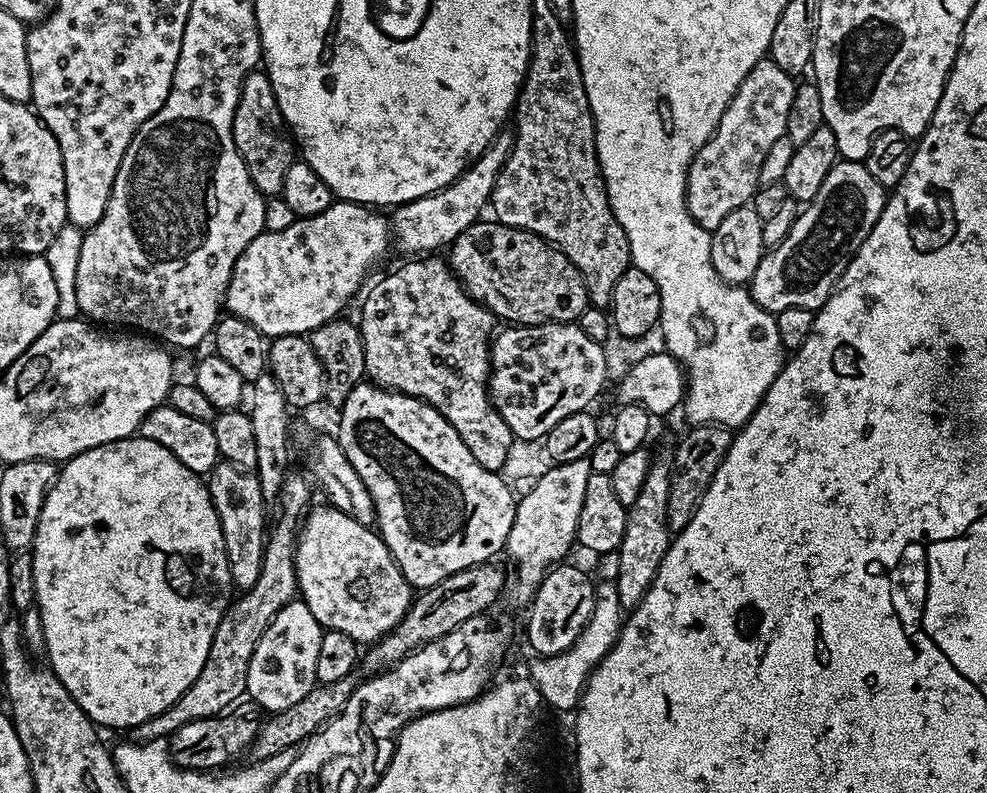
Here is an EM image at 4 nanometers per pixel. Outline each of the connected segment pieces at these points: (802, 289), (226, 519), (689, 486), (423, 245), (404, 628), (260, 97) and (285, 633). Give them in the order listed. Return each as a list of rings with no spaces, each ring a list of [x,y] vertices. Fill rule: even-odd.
[[[841,159],[830,169],[829,173],[826,174],[826,178],[822,181],[822,186],[819,187],[817,194],[814,198],[805,203],[803,207],[799,209],[796,221],[790,226],[790,234],[786,234],[786,238],[782,238],[782,242],[778,242],[776,248],[770,248],[765,251],[758,262],[757,269],[754,270],[754,274],[750,281],[750,291],[752,293],[753,300],[756,301],[758,306],[762,306],[770,313],[781,312],[782,310],[790,310],[790,306],[802,306],[803,308],[811,308],[813,310],[820,309],[821,306],[827,302],[830,298],[830,294],[835,292],[836,285],[839,284],[841,278],[844,276],[844,272],[848,269],[848,263],[852,260],[852,255],[862,246],[862,242],[866,242],[866,238],[870,234],[870,230],[874,226],[874,222],[878,222],[878,218],[882,214],[884,209],[884,201],[886,199],[886,189],[878,181],[872,177],[870,170],[865,168],[863,163],[858,160],[846,160]]]
[[[221,459],[212,467],[212,471],[209,472],[206,477],[206,483],[210,498],[214,502],[214,510],[218,514],[218,522],[222,526],[222,542],[224,543],[224,549],[226,550],[226,562],[228,563],[228,569],[232,575],[233,589],[239,590],[241,593],[246,593],[254,586],[254,582],[258,582],[258,574],[262,574],[262,558],[264,557],[264,545],[266,543],[266,527],[264,528],[264,523],[266,523],[268,520],[268,512],[266,509],[264,509],[267,508],[266,502],[262,498],[262,486],[258,482],[255,471],[242,469],[237,466],[237,464],[232,464],[226,459]]]
[[[697,424],[689,427],[689,432],[680,440],[676,452],[671,453],[672,477],[670,478],[670,506],[668,526],[673,533],[681,532],[694,518],[696,508],[702,502],[718,466],[726,458],[732,445],[733,429],[722,424]]]
[[[501,130],[492,139],[492,145],[477,160],[472,161],[453,184],[448,184],[429,196],[399,205],[390,216],[390,232],[394,244],[408,254],[432,254],[435,248],[447,249],[453,240],[481,219],[483,208],[489,207],[498,174],[512,148],[511,131]]]
[[[489,562],[486,564],[476,564],[473,568],[467,568],[466,570],[462,570],[458,574],[454,574],[450,578],[446,578],[441,584],[435,584],[433,588],[429,588],[427,590],[421,591],[419,593],[419,595],[417,595],[415,597],[415,599],[413,599],[412,607],[408,609],[407,614],[400,620],[399,624],[397,624],[396,627],[393,628],[391,632],[386,633],[383,638],[375,641],[375,643],[373,643],[371,645],[371,647],[369,647],[367,649],[367,651],[365,651],[365,652],[369,651],[368,653],[365,654],[365,656],[363,653],[362,668],[363,668],[363,664],[364,664],[364,668],[366,670],[365,673],[377,674],[377,673],[383,672],[385,669],[395,667],[395,665],[397,663],[399,663],[400,660],[406,658],[412,652],[418,651],[420,648],[426,646],[427,643],[434,642],[436,639],[440,639],[444,635],[450,634],[451,631],[454,631],[456,628],[462,626],[462,624],[464,622],[466,622],[467,619],[472,619],[475,616],[479,616],[481,614],[487,613],[488,612],[488,611],[486,611],[487,608],[490,607],[491,604],[494,603],[495,600],[499,598],[500,591],[502,591],[503,588],[504,588],[504,572],[503,572],[503,570],[500,569],[498,565],[496,565],[496,562]]]
[[[267,71],[250,72],[242,82],[238,106],[234,110],[232,133],[234,146],[261,196],[271,198],[280,195],[282,182],[286,182],[286,170],[290,170],[298,149],[288,125],[284,123],[284,115]]]
[[[294,598],[282,606],[266,634],[262,634],[254,658],[250,658],[247,699],[268,714],[286,710],[286,706],[294,706],[294,702],[302,702],[302,698],[306,698],[318,684],[318,650],[324,633],[325,629],[320,627],[318,618],[310,614],[310,606],[306,606],[303,599]]]

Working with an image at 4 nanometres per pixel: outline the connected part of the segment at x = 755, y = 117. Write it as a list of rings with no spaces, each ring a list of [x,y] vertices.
[[[770,58],[759,60],[746,74],[742,86],[734,94],[726,114],[718,122],[714,134],[698,150],[688,167],[688,185],[684,200],[690,214],[698,226],[710,234],[726,214],[747,205],[755,196],[760,184],[762,162],[770,154],[770,146],[785,136],[786,118],[789,117],[790,104],[794,100],[797,81],[782,66]]]

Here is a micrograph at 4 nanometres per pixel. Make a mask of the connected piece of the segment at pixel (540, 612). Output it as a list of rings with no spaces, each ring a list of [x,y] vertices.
[[[562,562],[550,568],[536,589],[531,601],[528,620],[528,642],[533,653],[553,656],[566,650],[586,626],[596,601],[596,584],[582,569]]]

